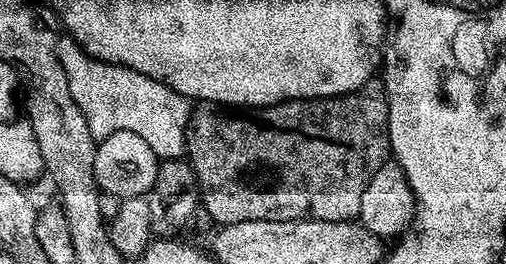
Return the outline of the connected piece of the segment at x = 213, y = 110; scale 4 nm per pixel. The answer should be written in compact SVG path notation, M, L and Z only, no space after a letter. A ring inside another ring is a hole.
M374 86L364 90L350 91L343 96L328 98L310 98L307 100L284 100L281 104L268 104L265 108L247 108L244 106L222 106L214 100L202 100L192 105L189 121L185 127L185 156L193 167L197 178L197 190L200 193L199 204L218 225L234 224L244 220L322 220L323 222L356 221L361 215L363 190L367 182L390 159L389 146L389 101L385 99L382 89Z

